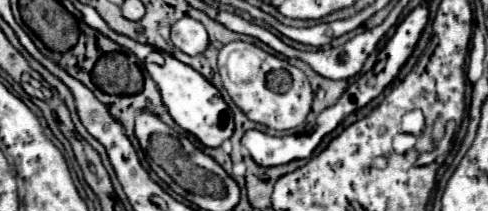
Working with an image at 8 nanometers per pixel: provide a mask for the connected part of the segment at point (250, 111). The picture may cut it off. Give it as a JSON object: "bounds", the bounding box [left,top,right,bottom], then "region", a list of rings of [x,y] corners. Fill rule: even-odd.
{"bounds":[219,43,314,131],"region":[[[227,43],[219,51],[219,73],[231,99],[245,115],[251,115],[251,121],[286,131],[303,124],[311,110],[314,93],[307,75],[253,43]]]}

